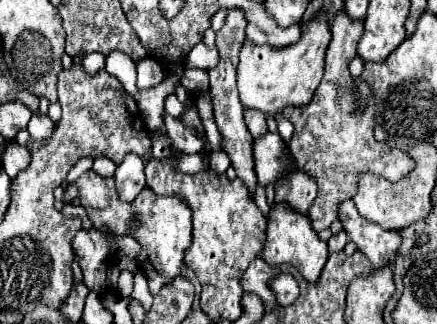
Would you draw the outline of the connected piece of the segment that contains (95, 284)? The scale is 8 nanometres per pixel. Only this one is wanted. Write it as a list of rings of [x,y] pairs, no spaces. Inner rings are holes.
[[[80,229],[72,239],[72,251],[82,267],[84,285],[100,295],[106,291],[106,267],[110,255],[126,253],[136,261],[140,245],[136,245],[128,235],[114,237],[104,229]]]

